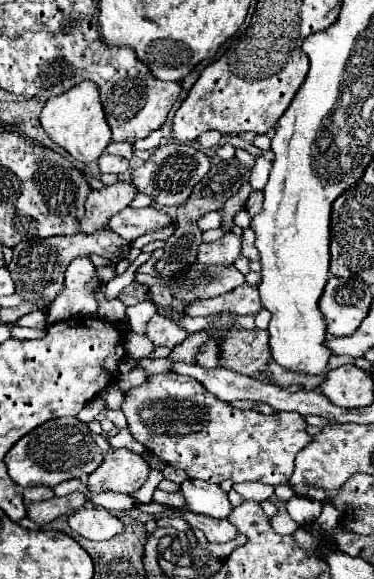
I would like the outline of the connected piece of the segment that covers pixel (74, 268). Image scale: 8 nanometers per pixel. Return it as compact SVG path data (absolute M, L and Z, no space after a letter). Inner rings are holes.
M90 258L74 260L66 270L66 288L52 302L50 314L46 314L48 324L58 320L66 320L70 316L96 316L98 302L94 298L94 290L100 286L96 276L96 266Z

